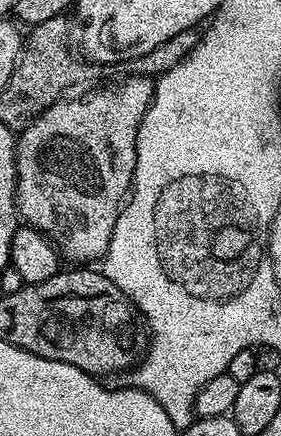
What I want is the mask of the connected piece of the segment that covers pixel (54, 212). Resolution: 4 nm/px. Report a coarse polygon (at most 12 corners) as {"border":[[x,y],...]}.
{"border":[[134,73],[17,139],[17,213],[104,260],[155,83]]}

